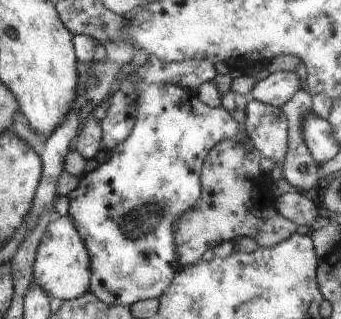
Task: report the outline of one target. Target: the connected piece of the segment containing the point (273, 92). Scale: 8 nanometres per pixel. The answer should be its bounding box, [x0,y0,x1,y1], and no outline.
[248,71,300,108]

